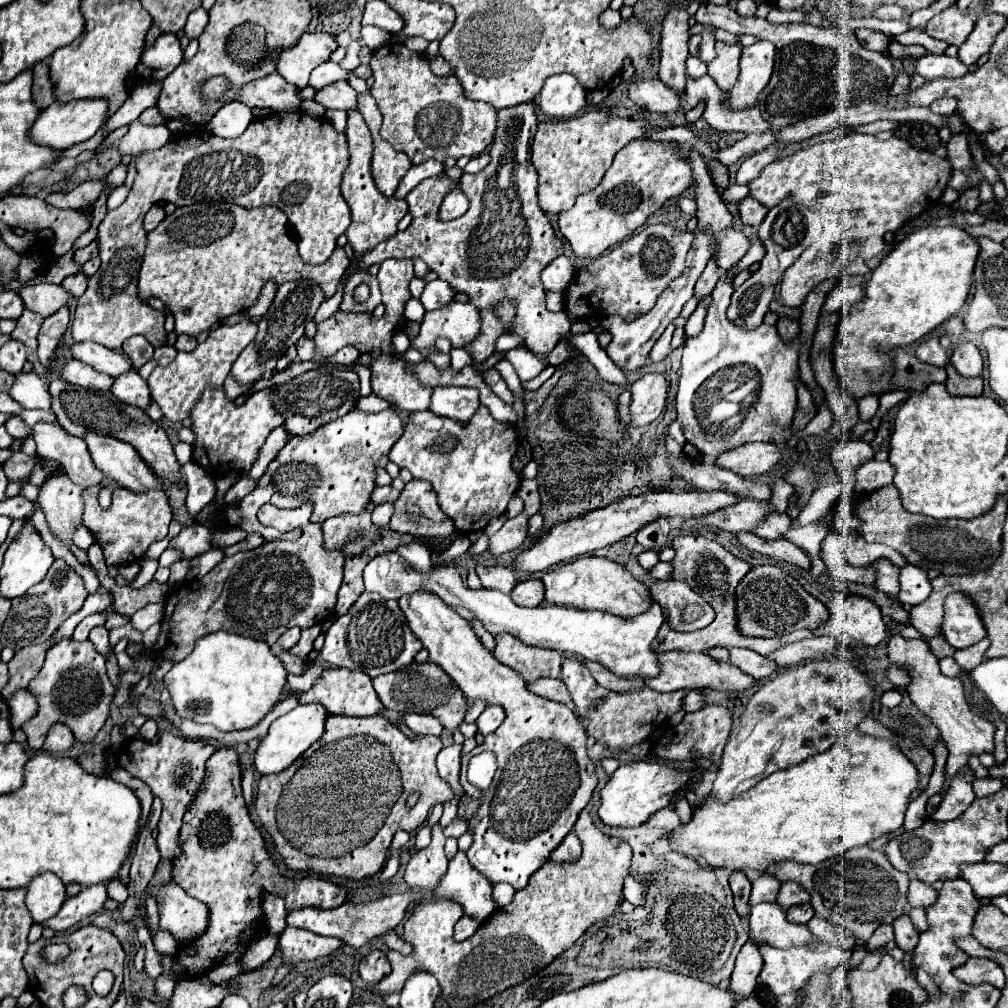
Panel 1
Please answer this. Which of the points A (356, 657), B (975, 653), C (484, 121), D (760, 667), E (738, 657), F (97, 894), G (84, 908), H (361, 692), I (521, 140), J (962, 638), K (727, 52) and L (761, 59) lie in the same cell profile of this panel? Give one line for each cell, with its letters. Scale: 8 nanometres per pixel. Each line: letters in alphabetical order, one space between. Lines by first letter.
A
B
C
D E
F G
H
I
J
K
L

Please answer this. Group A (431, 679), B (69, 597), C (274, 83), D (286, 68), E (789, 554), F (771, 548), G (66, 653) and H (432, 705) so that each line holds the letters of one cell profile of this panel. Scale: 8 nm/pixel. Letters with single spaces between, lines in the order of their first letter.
A H
B
C
D
E F
G

